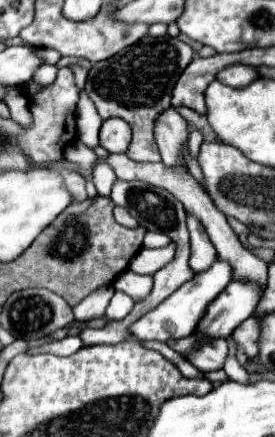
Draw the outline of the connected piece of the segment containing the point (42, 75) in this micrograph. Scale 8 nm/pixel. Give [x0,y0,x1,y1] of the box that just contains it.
[32,64,58,84]

